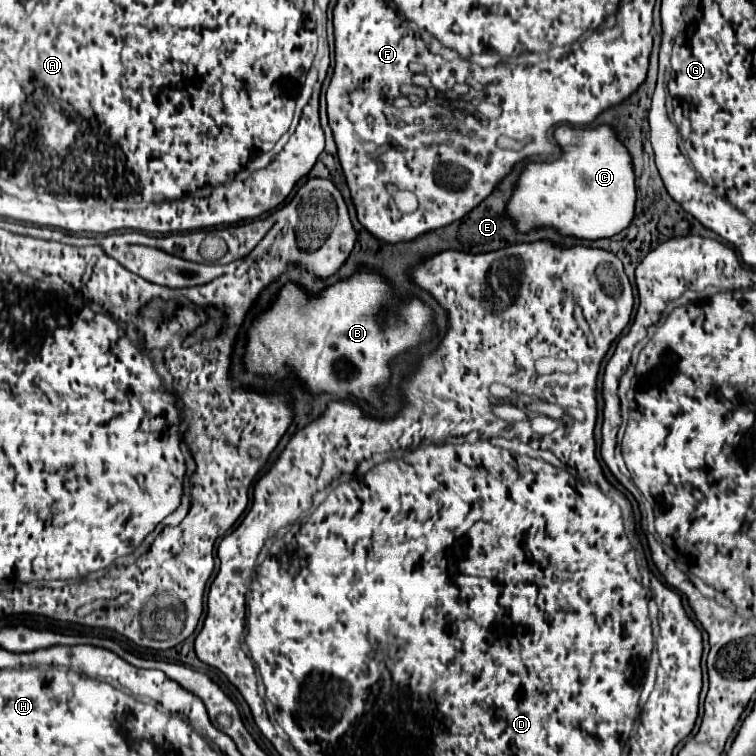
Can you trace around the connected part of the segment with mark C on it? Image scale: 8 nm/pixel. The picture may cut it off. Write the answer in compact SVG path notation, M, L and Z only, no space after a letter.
M568 125L556 129L556 141L562 145L562 157L550 163L528 163L520 175L514 195L508 201L508 215L516 221L518 231L528 233L534 227L556 227L562 235L574 235L580 239L602 239L612 237L626 229L634 217L636 187L632 161L626 147L616 139L608 125L596 129L576 131Z

